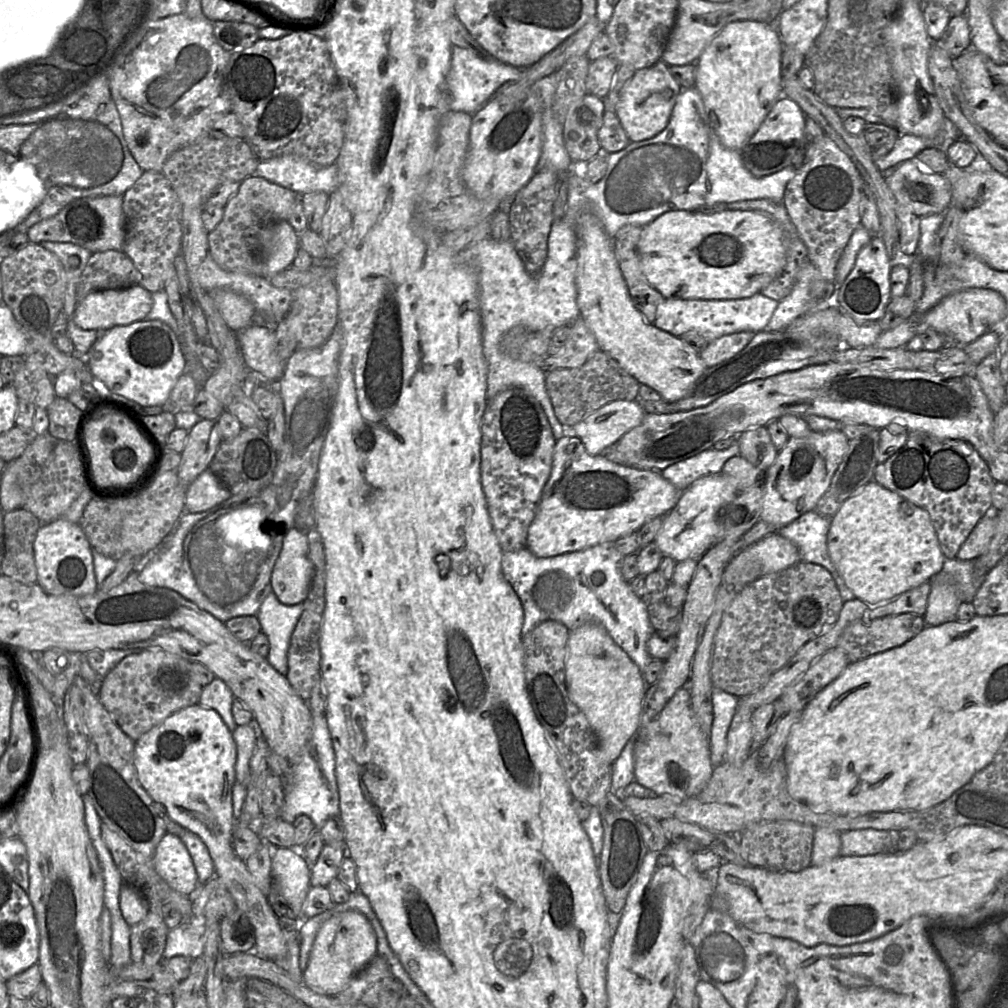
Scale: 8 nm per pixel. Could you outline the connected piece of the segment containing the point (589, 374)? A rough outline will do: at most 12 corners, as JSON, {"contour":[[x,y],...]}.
{"contour":[[599,350],[580,367],[546,372],[560,423],[637,400],[640,383]]}

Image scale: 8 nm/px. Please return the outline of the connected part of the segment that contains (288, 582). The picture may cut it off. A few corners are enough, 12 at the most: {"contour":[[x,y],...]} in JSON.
{"contour":[[285,530],[271,587],[286,605],[303,603],[314,567],[306,531]]}

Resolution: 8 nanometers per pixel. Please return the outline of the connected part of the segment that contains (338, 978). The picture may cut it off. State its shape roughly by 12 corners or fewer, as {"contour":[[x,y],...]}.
{"contour":[[355,910],[319,929],[303,973],[335,996],[376,955],[377,936]]}

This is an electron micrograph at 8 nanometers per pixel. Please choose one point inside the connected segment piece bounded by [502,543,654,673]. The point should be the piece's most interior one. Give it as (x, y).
(587, 586)

